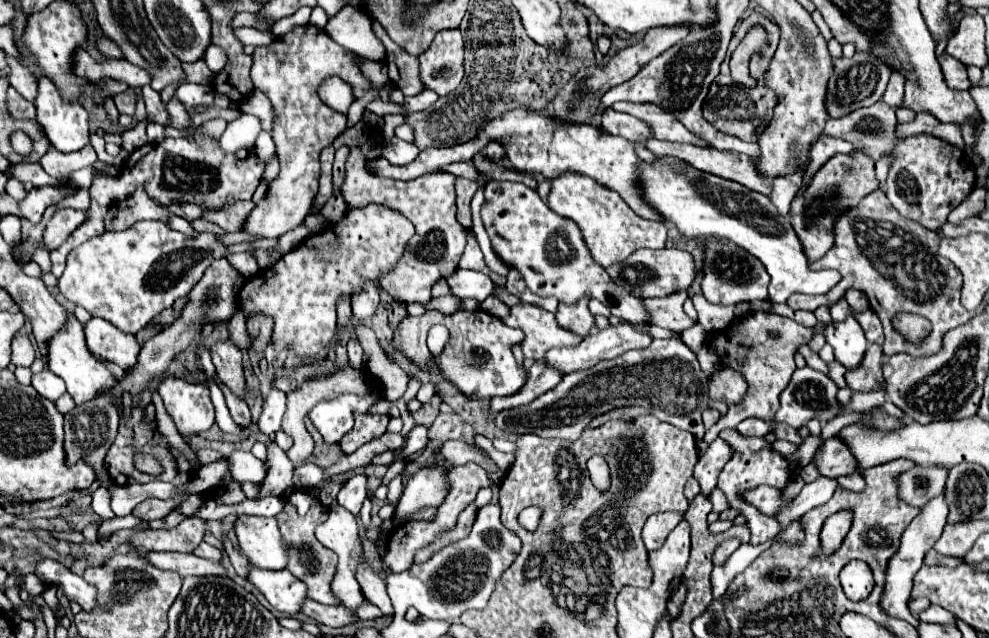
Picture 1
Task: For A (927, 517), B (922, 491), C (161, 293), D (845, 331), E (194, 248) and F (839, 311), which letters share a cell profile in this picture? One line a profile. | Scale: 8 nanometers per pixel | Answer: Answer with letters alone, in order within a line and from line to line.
A
B
C E
D
F

